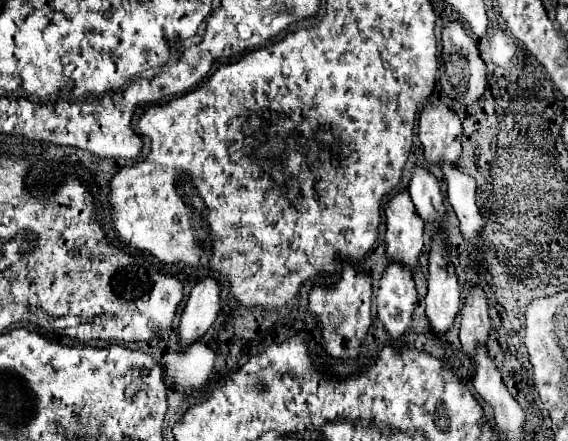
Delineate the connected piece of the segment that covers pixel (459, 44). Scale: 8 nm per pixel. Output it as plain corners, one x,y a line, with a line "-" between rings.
448,22
442,28
442,52
440,52
440,68
438,68
438,84
442,86
442,92
450,96
452,100
458,100
460,104
468,106
474,104
486,90
486,66
480,58
476,40
464,30
460,22

